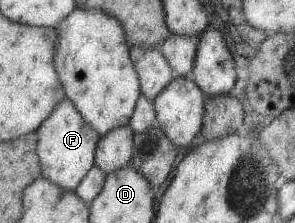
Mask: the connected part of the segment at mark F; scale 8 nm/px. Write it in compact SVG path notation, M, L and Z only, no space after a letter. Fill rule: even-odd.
M64 97L35 129L36 155L41 167L41 177L61 188L72 190L93 166L93 155L99 135L78 113L70 99Z

